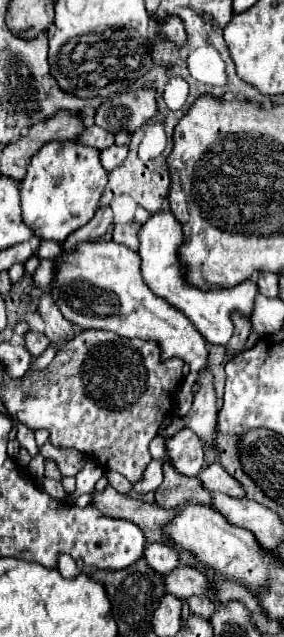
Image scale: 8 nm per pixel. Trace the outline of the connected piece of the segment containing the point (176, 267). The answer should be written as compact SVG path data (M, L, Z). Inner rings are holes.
M170 210L156 212L156 214L150 216L150 220L146 220L142 224L140 234L138 234L138 238L140 238L138 254L140 254L140 260L142 260L142 278L156 296L162 296L170 304L174 304L174 308L184 312L186 318L198 328L198 332L202 332L202 336L208 342L226 346L228 340L234 334L230 312L238 310L244 316L252 316L254 298L256 298L258 290L254 288L252 280L246 280L246 282L242 282L234 288L208 290L208 292L202 292L194 286L188 286L186 284L186 272L182 270L182 262L178 260L180 234L182 234L182 226L178 224L178 220L174 218L174 214Z

